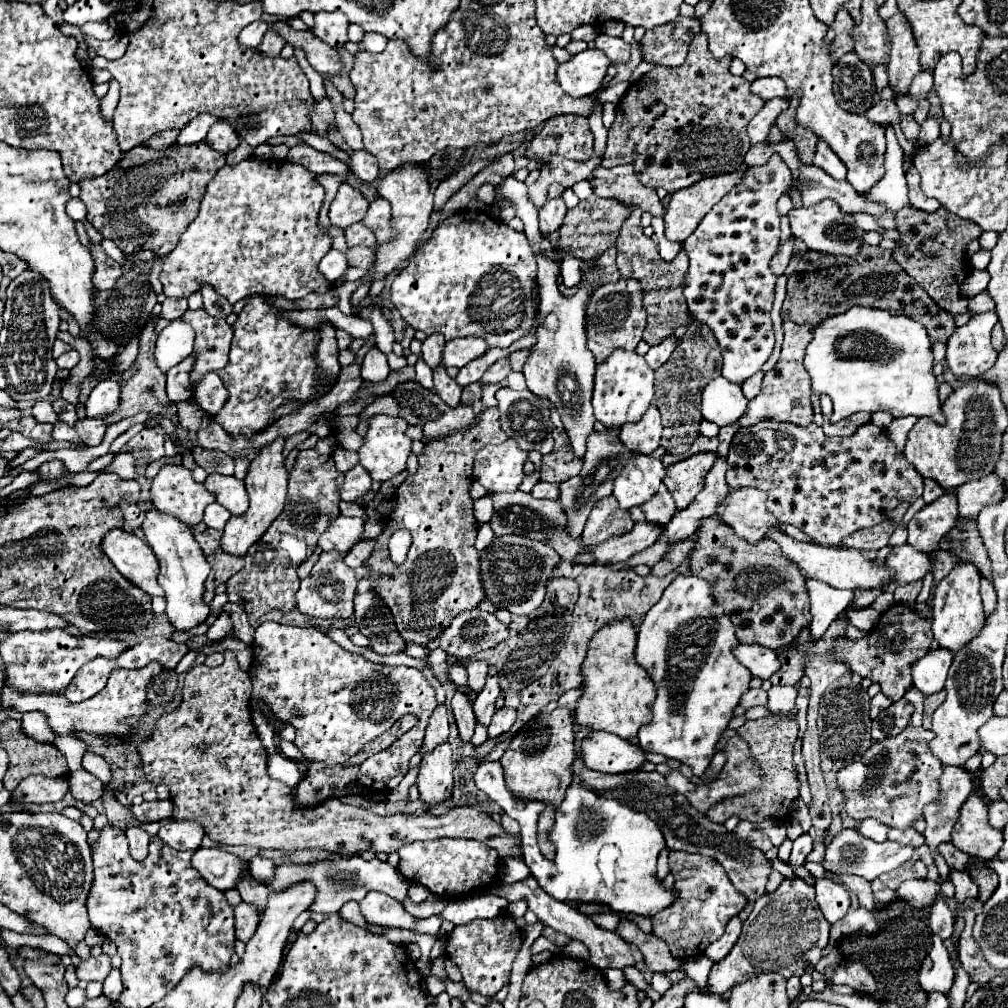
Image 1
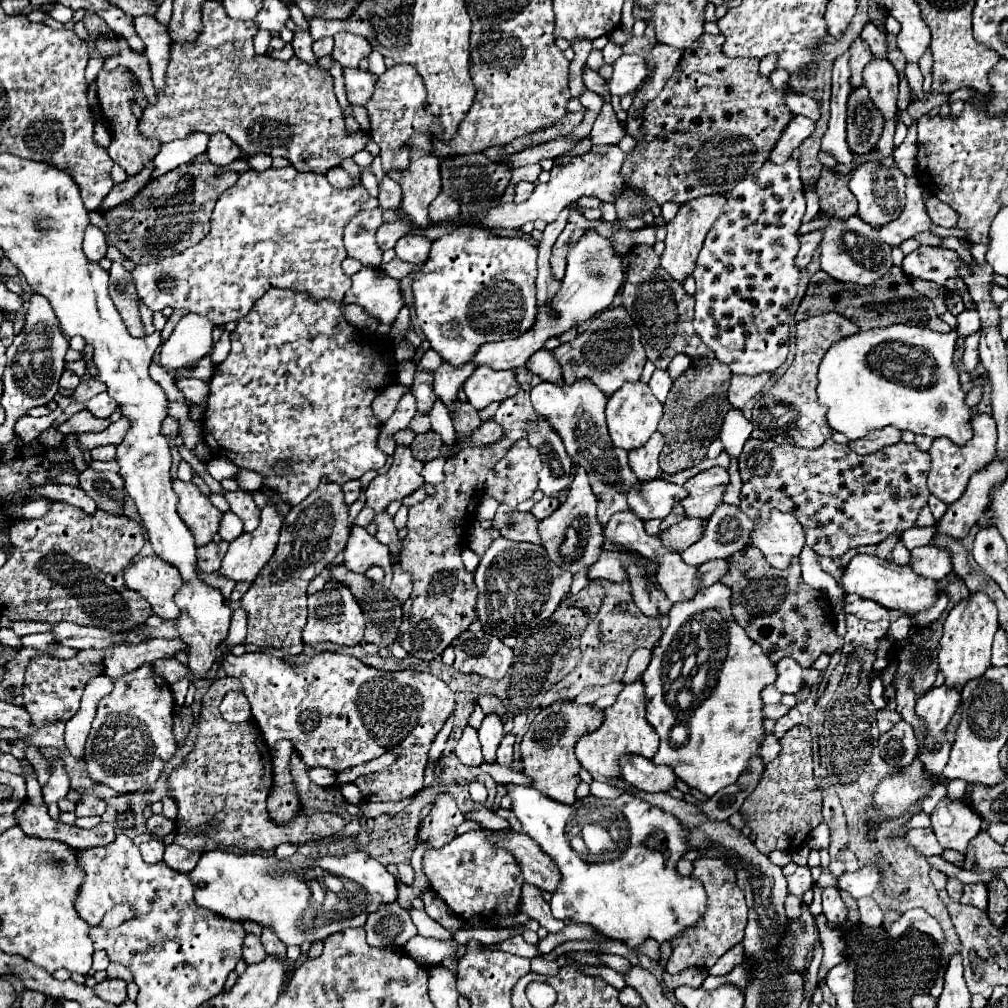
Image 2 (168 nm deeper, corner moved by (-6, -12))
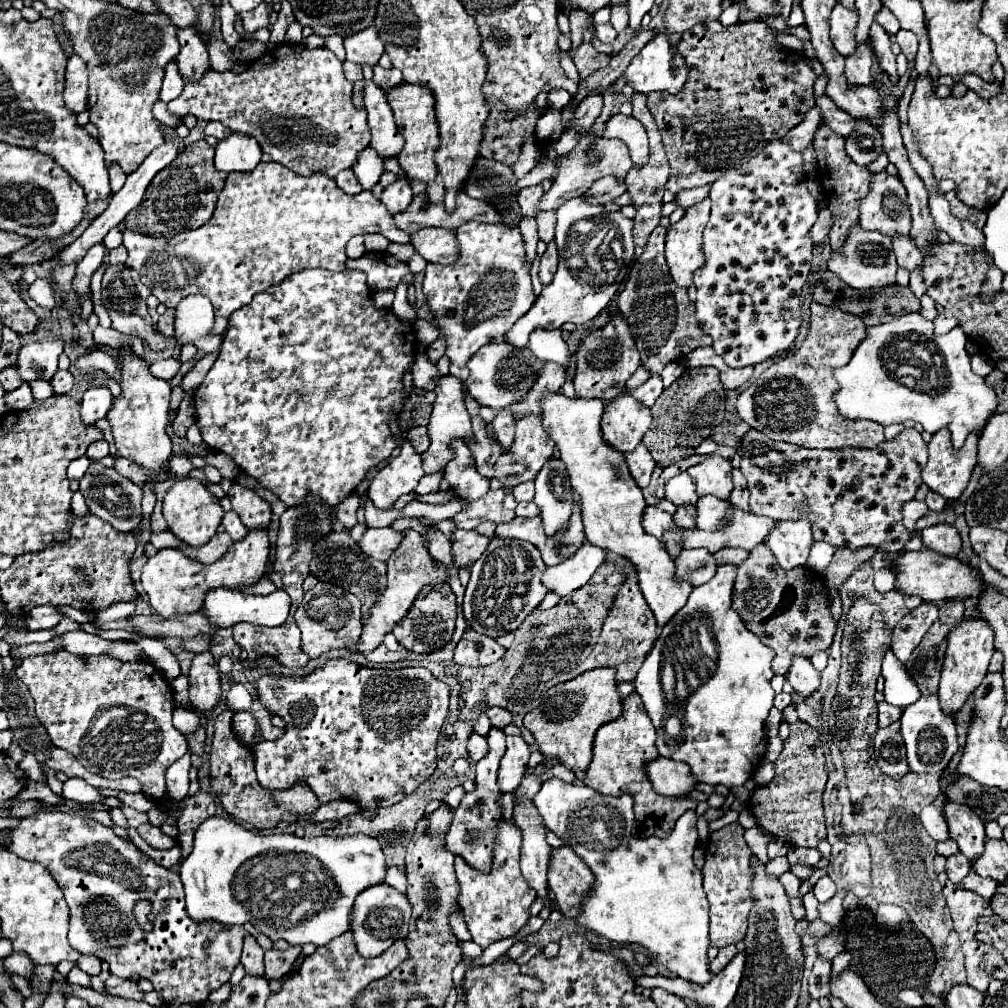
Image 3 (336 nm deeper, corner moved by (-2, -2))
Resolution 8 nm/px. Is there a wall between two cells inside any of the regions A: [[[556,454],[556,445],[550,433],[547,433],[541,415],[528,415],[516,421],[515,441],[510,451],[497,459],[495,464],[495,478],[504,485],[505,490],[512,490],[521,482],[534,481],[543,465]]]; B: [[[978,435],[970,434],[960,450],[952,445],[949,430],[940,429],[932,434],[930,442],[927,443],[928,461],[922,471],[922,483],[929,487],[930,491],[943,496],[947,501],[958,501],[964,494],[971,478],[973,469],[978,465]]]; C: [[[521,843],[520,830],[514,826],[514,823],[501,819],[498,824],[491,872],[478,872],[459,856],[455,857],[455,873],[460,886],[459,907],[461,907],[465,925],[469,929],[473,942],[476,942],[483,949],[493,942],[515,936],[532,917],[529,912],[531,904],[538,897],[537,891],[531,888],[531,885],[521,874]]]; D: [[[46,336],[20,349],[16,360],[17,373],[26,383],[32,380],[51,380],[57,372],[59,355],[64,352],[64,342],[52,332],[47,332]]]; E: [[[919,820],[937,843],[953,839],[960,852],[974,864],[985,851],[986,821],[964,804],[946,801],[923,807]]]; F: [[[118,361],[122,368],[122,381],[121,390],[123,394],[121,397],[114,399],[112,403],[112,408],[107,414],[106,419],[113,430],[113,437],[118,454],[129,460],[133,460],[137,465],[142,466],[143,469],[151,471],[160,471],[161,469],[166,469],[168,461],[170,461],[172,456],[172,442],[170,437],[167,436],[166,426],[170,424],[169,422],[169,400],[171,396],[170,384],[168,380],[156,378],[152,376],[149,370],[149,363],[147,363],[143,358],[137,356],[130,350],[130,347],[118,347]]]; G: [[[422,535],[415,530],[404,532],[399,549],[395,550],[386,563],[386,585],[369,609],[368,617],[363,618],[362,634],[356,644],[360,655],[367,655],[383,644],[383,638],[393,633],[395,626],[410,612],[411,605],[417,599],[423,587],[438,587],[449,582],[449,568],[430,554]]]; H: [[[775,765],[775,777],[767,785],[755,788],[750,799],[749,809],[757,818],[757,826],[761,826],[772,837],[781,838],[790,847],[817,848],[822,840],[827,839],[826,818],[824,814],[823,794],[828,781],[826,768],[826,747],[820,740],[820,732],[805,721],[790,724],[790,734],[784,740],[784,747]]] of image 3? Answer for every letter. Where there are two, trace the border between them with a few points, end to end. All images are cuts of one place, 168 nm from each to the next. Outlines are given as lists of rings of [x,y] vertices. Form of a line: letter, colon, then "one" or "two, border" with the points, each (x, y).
A: one
B: one
C: one
D: one
E: two, border (944, 804), (943, 814), (950, 838)
F: one
G: one
H: one

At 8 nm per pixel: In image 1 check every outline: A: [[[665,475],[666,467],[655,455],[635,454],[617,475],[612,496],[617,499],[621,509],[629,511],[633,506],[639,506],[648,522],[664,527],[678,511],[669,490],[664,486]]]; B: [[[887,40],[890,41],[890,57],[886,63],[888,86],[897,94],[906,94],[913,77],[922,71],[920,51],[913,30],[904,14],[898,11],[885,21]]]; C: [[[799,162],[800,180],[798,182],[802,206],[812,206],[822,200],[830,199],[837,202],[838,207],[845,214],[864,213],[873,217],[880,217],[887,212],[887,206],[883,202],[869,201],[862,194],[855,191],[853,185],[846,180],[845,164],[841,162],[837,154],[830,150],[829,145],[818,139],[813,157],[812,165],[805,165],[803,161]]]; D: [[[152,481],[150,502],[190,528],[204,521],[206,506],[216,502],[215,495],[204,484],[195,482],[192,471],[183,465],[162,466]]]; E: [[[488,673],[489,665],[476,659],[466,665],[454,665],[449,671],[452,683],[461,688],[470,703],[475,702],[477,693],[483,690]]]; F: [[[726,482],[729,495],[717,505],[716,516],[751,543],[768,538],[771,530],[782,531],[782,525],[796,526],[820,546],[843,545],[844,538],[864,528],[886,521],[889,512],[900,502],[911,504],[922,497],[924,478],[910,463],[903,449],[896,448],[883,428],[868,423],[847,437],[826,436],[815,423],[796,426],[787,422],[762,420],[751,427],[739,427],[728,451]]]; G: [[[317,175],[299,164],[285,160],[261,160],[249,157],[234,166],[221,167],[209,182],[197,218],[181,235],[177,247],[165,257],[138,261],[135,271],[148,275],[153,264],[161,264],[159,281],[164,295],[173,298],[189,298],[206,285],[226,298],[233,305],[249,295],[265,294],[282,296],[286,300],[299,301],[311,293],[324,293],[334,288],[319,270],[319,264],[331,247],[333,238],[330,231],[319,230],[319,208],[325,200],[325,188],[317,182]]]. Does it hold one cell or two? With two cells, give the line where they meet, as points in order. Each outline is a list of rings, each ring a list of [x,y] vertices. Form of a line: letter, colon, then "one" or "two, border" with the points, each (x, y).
A: two, border (662, 482), (657, 491), (641, 506)
B: one
C: two, border (812, 165), (817, 165), (837, 179), (845, 179)
D: one
E: two, border (466, 665), (467, 683), (477, 692)
F: two, border (730, 490), (740, 487), (763, 490), (767, 494), (766, 507), (782, 524)
G: one

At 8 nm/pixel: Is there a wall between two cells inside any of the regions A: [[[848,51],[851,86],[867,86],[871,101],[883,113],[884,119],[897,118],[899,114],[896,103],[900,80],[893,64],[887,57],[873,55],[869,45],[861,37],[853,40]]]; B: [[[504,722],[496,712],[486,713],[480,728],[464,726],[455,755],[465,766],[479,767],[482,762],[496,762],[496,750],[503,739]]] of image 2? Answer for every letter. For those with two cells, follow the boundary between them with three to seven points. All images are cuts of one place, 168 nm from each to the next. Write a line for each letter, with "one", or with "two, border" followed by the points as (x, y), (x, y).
A: two, border (874, 55), (862, 71), (861, 76), (864, 84)
B: two, border (478, 729), (477, 739), (484, 760)

